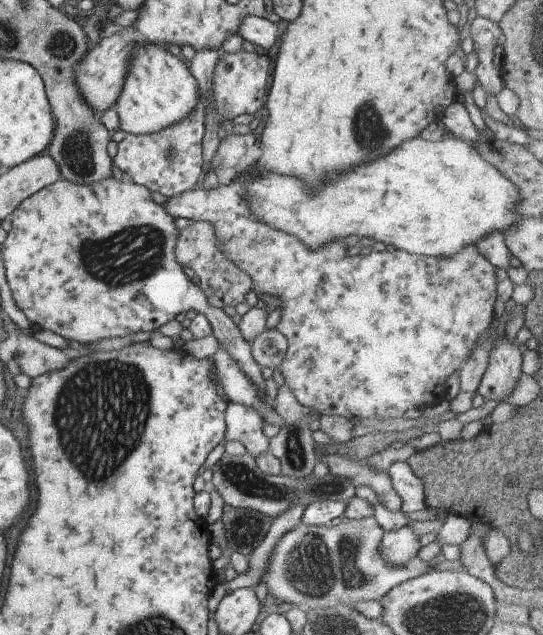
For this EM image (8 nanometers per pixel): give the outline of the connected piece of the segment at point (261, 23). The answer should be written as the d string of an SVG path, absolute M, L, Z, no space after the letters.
M265 17L244 18L244 22L238 24L237 34L244 40L253 44L256 49L267 55L275 38L282 36L283 25L271 22Z

